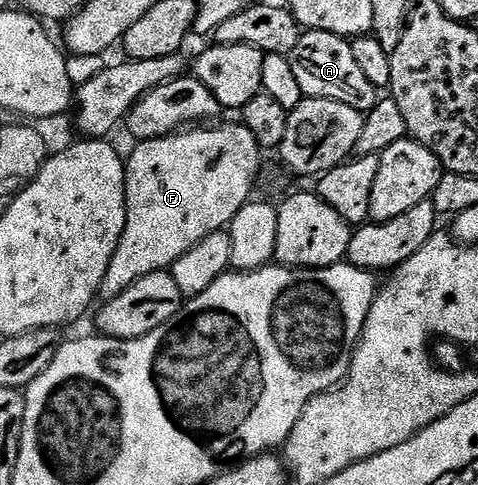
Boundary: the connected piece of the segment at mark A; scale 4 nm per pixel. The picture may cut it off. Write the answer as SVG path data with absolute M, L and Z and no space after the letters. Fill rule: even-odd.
M305 31L298 46L294 46L290 59L294 66L294 75L298 77L298 86L302 86L305 97L346 102L346 106L354 106L354 110L365 114L371 112L376 105L378 90L366 79L366 74L362 74L354 59L352 45L345 37Z

